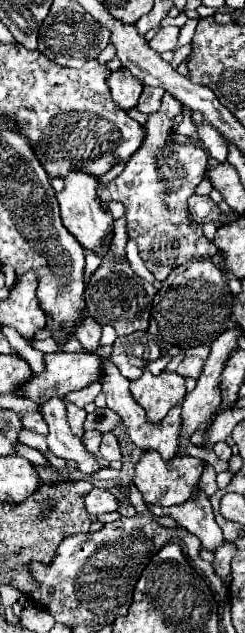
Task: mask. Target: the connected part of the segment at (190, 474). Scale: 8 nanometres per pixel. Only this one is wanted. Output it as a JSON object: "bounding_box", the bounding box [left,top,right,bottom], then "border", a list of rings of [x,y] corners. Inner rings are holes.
{"bounding_box":[133,452,203,506],"border":[[[143,452],[141,460],[135,466],[133,482],[139,488],[139,492],[143,494],[143,500],[147,504],[175,506],[175,504],[187,502],[195,494],[201,472],[203,472],[203,462],[199,458],[187,456],[187,454],[183,454],[183,456],[175,454],[171,460],[165,462],[157,452]]]}

